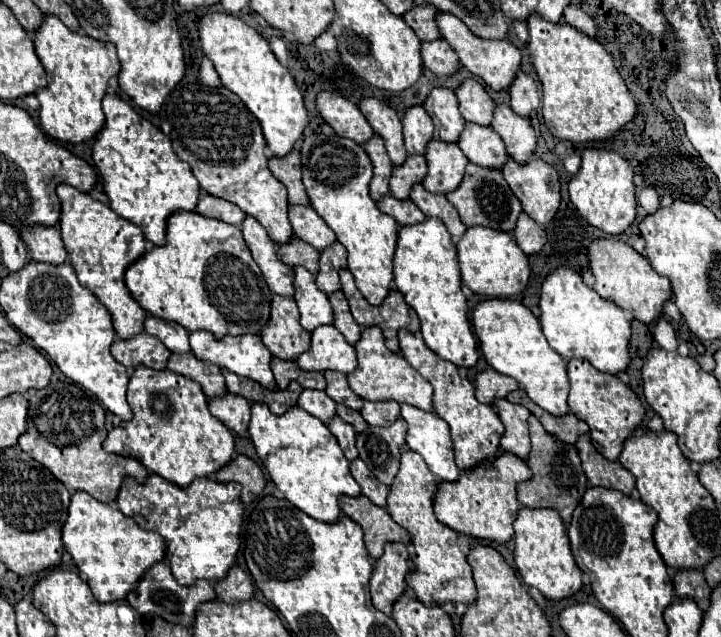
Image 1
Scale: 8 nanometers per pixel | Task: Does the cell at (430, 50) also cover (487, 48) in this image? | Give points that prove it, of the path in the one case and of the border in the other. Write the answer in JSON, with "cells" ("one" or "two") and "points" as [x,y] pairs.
{"cells":"two","points":[[441,38],[446,39],[447,43],[449,43],[449,45],[451,45],[451,47],[453,48],[453,51],[457,53],[461,67]]}

